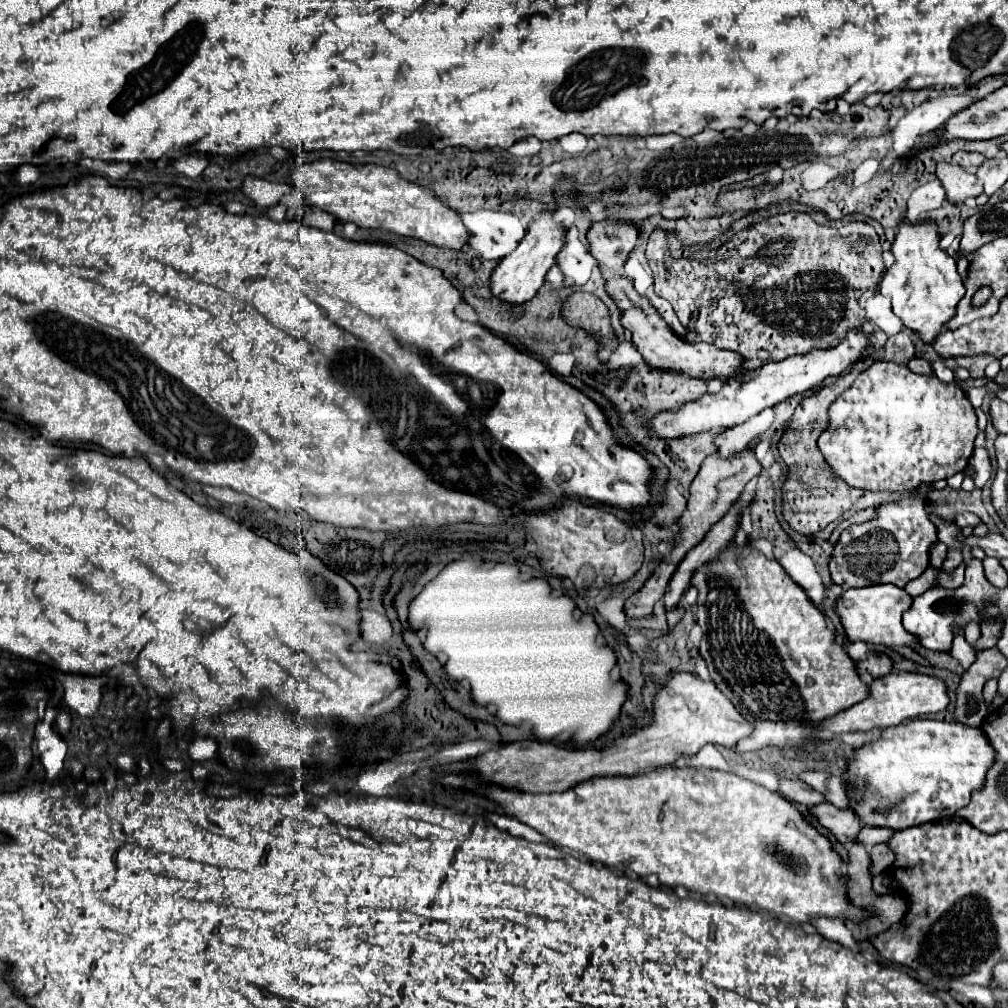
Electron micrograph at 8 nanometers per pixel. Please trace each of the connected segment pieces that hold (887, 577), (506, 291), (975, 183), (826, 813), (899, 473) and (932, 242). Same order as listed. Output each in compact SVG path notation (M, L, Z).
M924 485L918 489L918 497L886 503L878 507L876 519L844 529L828 561L832 581L842 589L868 587L876 583L892 583L896 587L904 587L908 581L920 577L928 569L928 549L938 541L936 527L924 511L924 495L930 489L930 485Z
M542 211L542 217L532 223L526 237L518 243L518 247L512 253L508 253L492 271L490 275L492 295L510 305L522 305L530 301L536 295L536 291L544 285L544 277L556 263L556 253L562 249L562 245L564 245L564 231L554 225L550 211Z
M940 163L936 169L938 179L942 181L942 187L946 189L946 197L950 203L966 201L968 197L978 197L982 193L982 185L978 177L960 165Z
M820 803L814 807L808 807L808 813L820 823L820 827L830 831L844 845L850 845L856 833L862 829L860 819L852 815L852 809L840 809L840 807L834 807L832 803Z
M886 361L872 363L856 377L852 387L830 405L826 425L818 437L818 449L830 471L850 487L888 493L914 491L922 483L934 483L964 471L978 435L976 409L956 381L942 383L936 375L918 375L904 365Z
M932 221L916 225L900 225L900 231L892 243L896 263L884 273L878 293L892 299L892 311L904 327L912 329L922 343L934 345L936 337L944 331L946 323L956 315L956 305L964 297L964 283L956 269L956 261L938 245L938 227Z

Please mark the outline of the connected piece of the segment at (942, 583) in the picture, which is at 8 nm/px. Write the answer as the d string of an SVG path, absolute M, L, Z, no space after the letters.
M959 565L952 573L944 573L940 571L938 575L938 583L934 587L948 587L948 589L956 589L960 587L960 578L964 576L964 565Z

